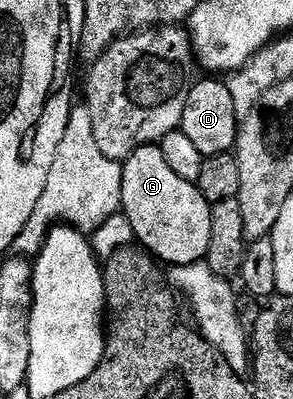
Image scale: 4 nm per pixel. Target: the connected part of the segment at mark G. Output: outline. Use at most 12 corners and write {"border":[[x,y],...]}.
{"border":[[157,144],[122,165],[121,212],[167,266],[209,251],[212,205]]}

